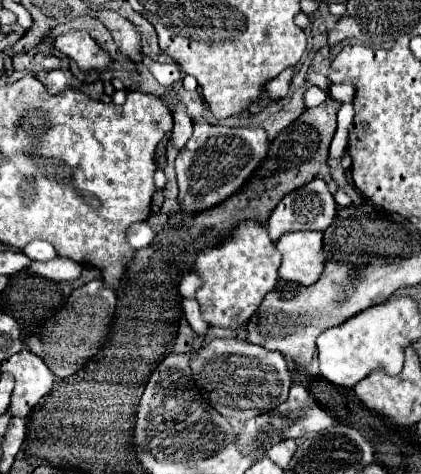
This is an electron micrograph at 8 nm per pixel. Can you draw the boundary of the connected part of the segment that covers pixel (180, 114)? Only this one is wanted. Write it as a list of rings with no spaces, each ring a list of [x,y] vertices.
[[[178,101],[174,105],[172,111],[174,117],[174,127],[172,127],[172,135],[170,135],[170,143],[176,149],[182,149],[186,145],[186,141],[192,137],[192,119],[186,113],[186,105],[182,101]]]

